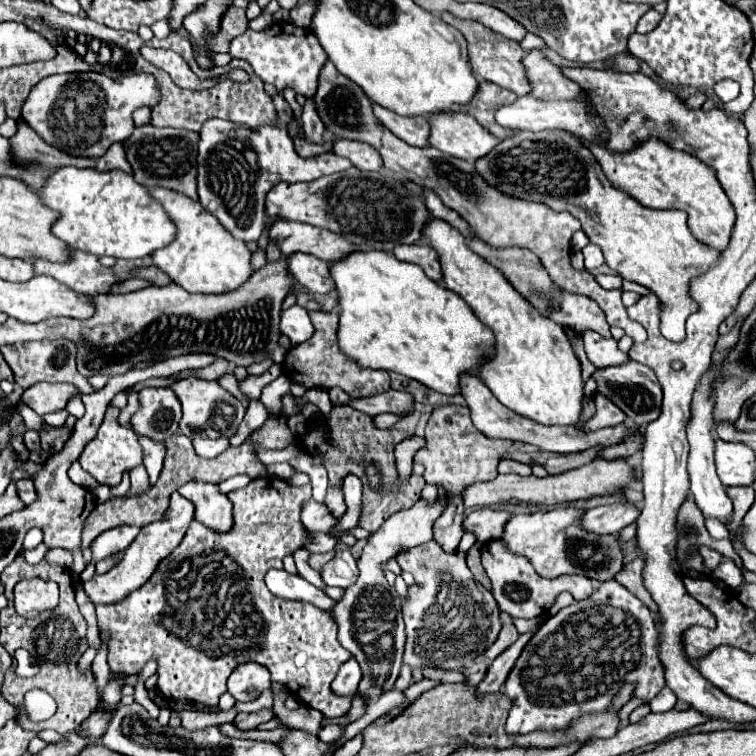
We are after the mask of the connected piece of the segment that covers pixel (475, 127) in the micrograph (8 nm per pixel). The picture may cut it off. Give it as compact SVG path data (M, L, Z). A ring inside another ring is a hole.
M431 115L431 147L445 151L451 157L475 163L477 159L489 155L489 151L499 143L475 117L459 115Z

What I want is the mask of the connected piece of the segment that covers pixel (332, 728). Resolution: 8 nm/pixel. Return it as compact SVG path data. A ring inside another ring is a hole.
M327 725L327 727L323 727L317 733L317 739L323 739L323 743L331 743L331 741L339 739L341 733L343 733L343 727L339 727L339 725Z

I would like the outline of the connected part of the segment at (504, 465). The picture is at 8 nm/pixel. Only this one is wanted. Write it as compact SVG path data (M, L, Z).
M501 461L499 463L499 473L515 473L515 475L523 475L523 477L527 477L527 475L531 475L531 469L527 467L527 465L521 465L521 463L517 463L517 461Z

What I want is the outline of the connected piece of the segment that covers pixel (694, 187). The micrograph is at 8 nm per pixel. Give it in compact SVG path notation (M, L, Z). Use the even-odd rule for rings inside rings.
M649 139L643 143L643 147L637 147L625 155L609 153L605 143L593 145L591 151L615 187L631 193L631 197L645 207L685 211L689 215L689 229L695 237L719 251L727 249L735 225L735 209L715 179L711 167L699 163L699 159L683 155L683 151L671 151L671 147L663 147L659 139Z

